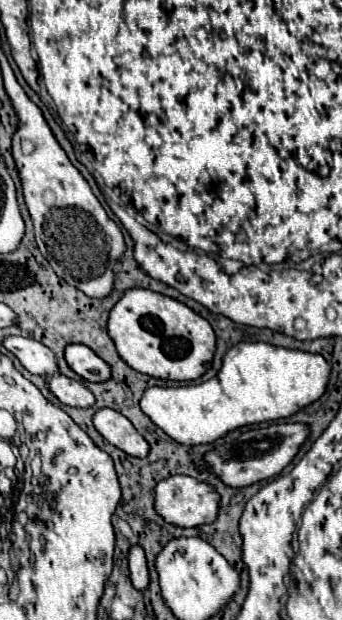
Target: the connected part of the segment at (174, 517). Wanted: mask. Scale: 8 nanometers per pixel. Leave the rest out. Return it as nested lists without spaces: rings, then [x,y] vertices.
[[[175,475],[171,479],[163,479],[155,487],[155,509],[157,513],[173,525],[179,527],[199,527],[205,523],[213,523],[219,513],[221,495],[205,481],[197,481],[189,475]]]

